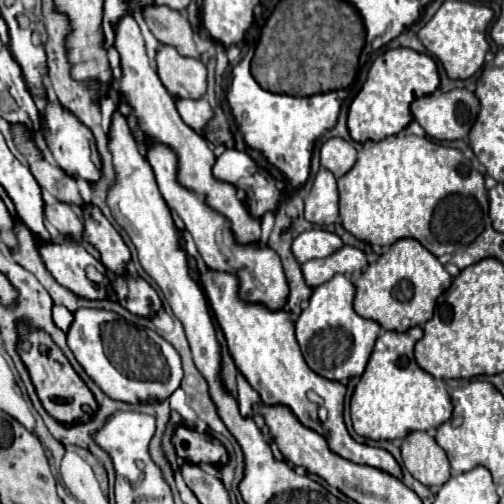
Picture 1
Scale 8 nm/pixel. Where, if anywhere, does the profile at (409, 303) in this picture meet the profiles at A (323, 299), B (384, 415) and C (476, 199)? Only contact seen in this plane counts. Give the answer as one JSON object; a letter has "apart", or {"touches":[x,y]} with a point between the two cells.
{"A":{"touches":[360,314]},"B":{"touches":[402,331]},"C":{"touches":[418,242]}}

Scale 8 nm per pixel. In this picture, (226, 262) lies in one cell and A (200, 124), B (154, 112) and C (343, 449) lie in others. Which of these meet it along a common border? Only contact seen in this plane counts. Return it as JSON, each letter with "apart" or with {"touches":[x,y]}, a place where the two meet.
{"A":"apart","B":{"touches":[200,194]},"C":{"touches":[239,288]}}

